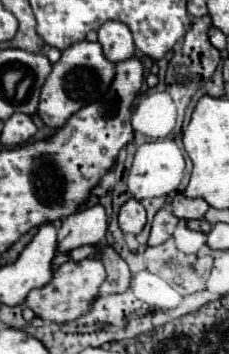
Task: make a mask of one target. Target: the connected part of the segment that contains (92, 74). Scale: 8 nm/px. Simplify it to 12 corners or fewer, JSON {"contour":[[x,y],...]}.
{"contour":[[97,42],[61,52],[41,88],[51,128],[107,92],[115,66]]}

